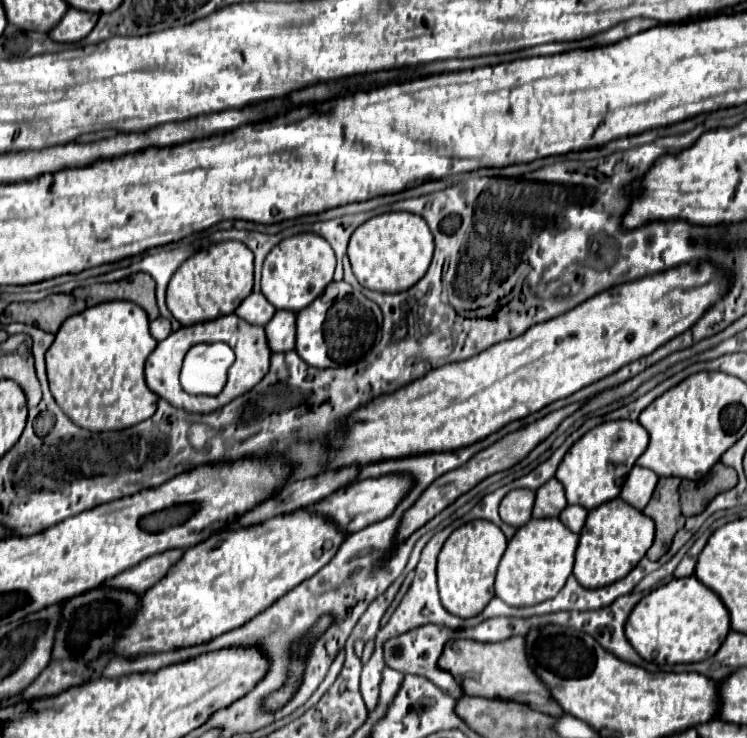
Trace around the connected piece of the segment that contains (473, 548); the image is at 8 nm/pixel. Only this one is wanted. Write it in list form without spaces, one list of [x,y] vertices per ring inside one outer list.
[[[486,519],[464,523],[446,539],[437,559],[437,586],[444,609],[456,617],[472,617],[480,613],[494,597],[496,567],[506,551],[506,537],[498,525]]]

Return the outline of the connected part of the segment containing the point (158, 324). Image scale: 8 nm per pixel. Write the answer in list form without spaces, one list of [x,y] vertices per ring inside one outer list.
[[[158,317],[158,319],[154,319],[152,323],[150,323],[150,335],[156,339],[156,341],[162,341],[162,339],[166,339],[168,335],[170,335],[170,321],[168,319],[164,319],[164,317]]]

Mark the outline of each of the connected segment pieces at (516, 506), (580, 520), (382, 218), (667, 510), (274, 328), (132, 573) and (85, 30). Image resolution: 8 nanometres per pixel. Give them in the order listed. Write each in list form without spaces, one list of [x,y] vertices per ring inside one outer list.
[[[512,489],[500,503],[500,517],[512,527],[522,527],[532,519],[534,491],[530,489]]]
[[[568,505],[562,513],[560,513],[560,521],[564,521],[564,525],[568,525],[568,529],[572,529],[574,533],[580,533],[580,529],[584,527],[588,511],[580,505]]]
[[[406,211],[382,213],[368,219],[356,227],[348,243],[348,257],[358,283],[380,293],[400,293],[418,283],[430,267],[432,251],[434,239],[426,221]]]
[[[660,477],[654,489],[654,495],[644,509],[644,513],[652,517],[656,523],[654,543],[646,553],[650,561],[660,559],[670,549],[670,543],[676,531],[684,527],[686,519],[680,513],[678,485],[680,485],[680,477]]]
[[[276,311],[274,317],[266,323],[266,337],[272,351],[292,351],[296,341],[296,313]]]
[[[168,549],[164,553],[158,553],[156,557],[148,557],[148,561],[140,561],[140,565],[112,577],[110,581],[104,581],[102,585],[110,589],[126,589],[132,593],[142,593],[144,589],[150,589],[168,569],[182,557],[184,549]]]
[[[70,7],[66,15],[60,19],[60,23],[50,29],[48,37],[60,43],[74,43],[84,39],[94,29],[96,21],[98,21],[98,13],[88,13]]]

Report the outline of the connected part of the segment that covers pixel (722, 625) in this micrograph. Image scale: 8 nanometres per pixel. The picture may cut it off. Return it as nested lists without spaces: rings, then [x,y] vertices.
[[[694,575],[672,579],[670,583],[644,595],[632,609],[626,625],[626,639],[636,653],[656,665],[694,663],[712,657],[720,649],[720,641],[730,631],[728,609],[716,593],[702,585]]]

